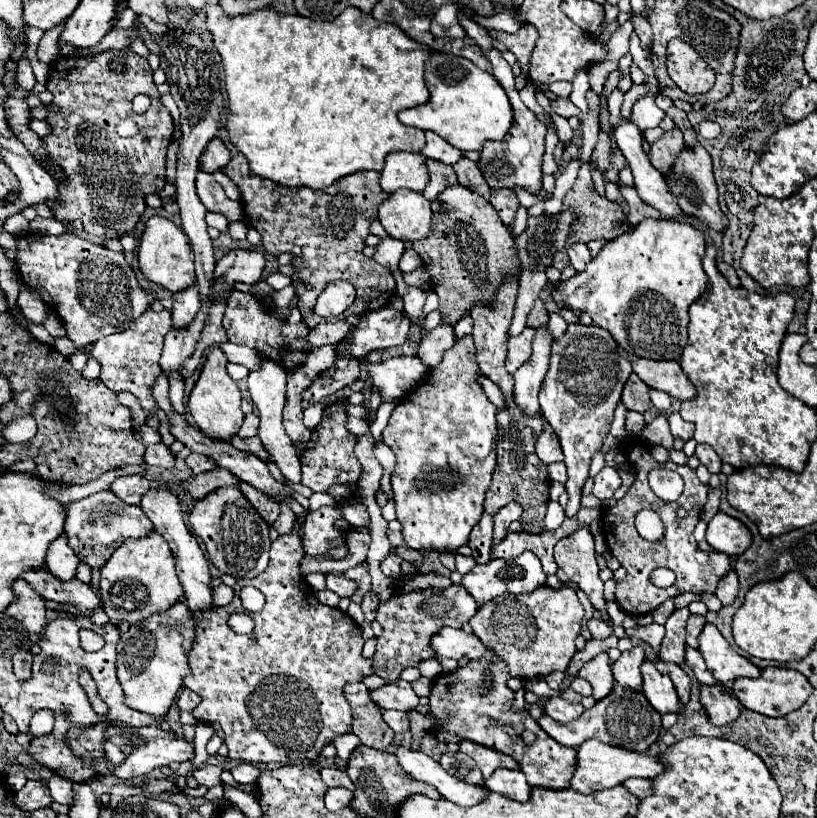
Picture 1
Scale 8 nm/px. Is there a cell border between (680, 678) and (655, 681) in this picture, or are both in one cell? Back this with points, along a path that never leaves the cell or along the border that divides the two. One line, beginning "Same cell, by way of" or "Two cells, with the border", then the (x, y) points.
Two cells, with the border (655, 662), (656, 669), (659, 669), (663, 674), (668, 674), (670, 676), (670, 679), (672, 680), (674, 687), (676, 688), (680, 705), (683, 706)

